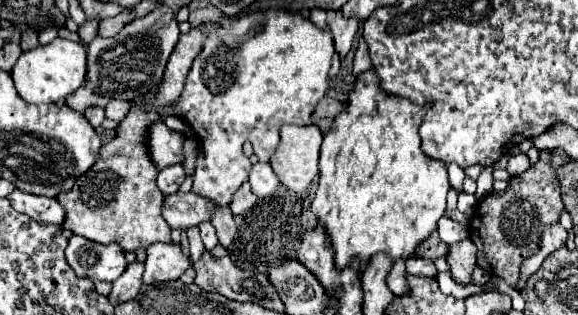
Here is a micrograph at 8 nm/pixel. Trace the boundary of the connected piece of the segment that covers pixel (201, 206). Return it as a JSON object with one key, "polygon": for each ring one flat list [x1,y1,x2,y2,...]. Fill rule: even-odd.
{"polygon":[[176,192,164,198,162,218,170,224,170,228,190,228,206,222,208,216,212,216,212,208,216,208,216,204,196,196,194,192]]}

